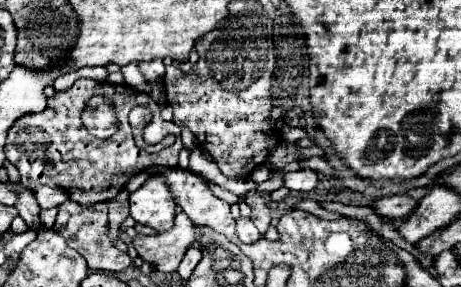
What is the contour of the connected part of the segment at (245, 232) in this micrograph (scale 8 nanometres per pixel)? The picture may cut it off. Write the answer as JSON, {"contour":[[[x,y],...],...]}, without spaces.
{"contour":[[[238,218],[236,220],[236,230],[238,230],[238,238],[244,244],[254,244],[256,240],[260,240],[260,232],[256,230],[256,226],[252,224],[250,218]]]}

